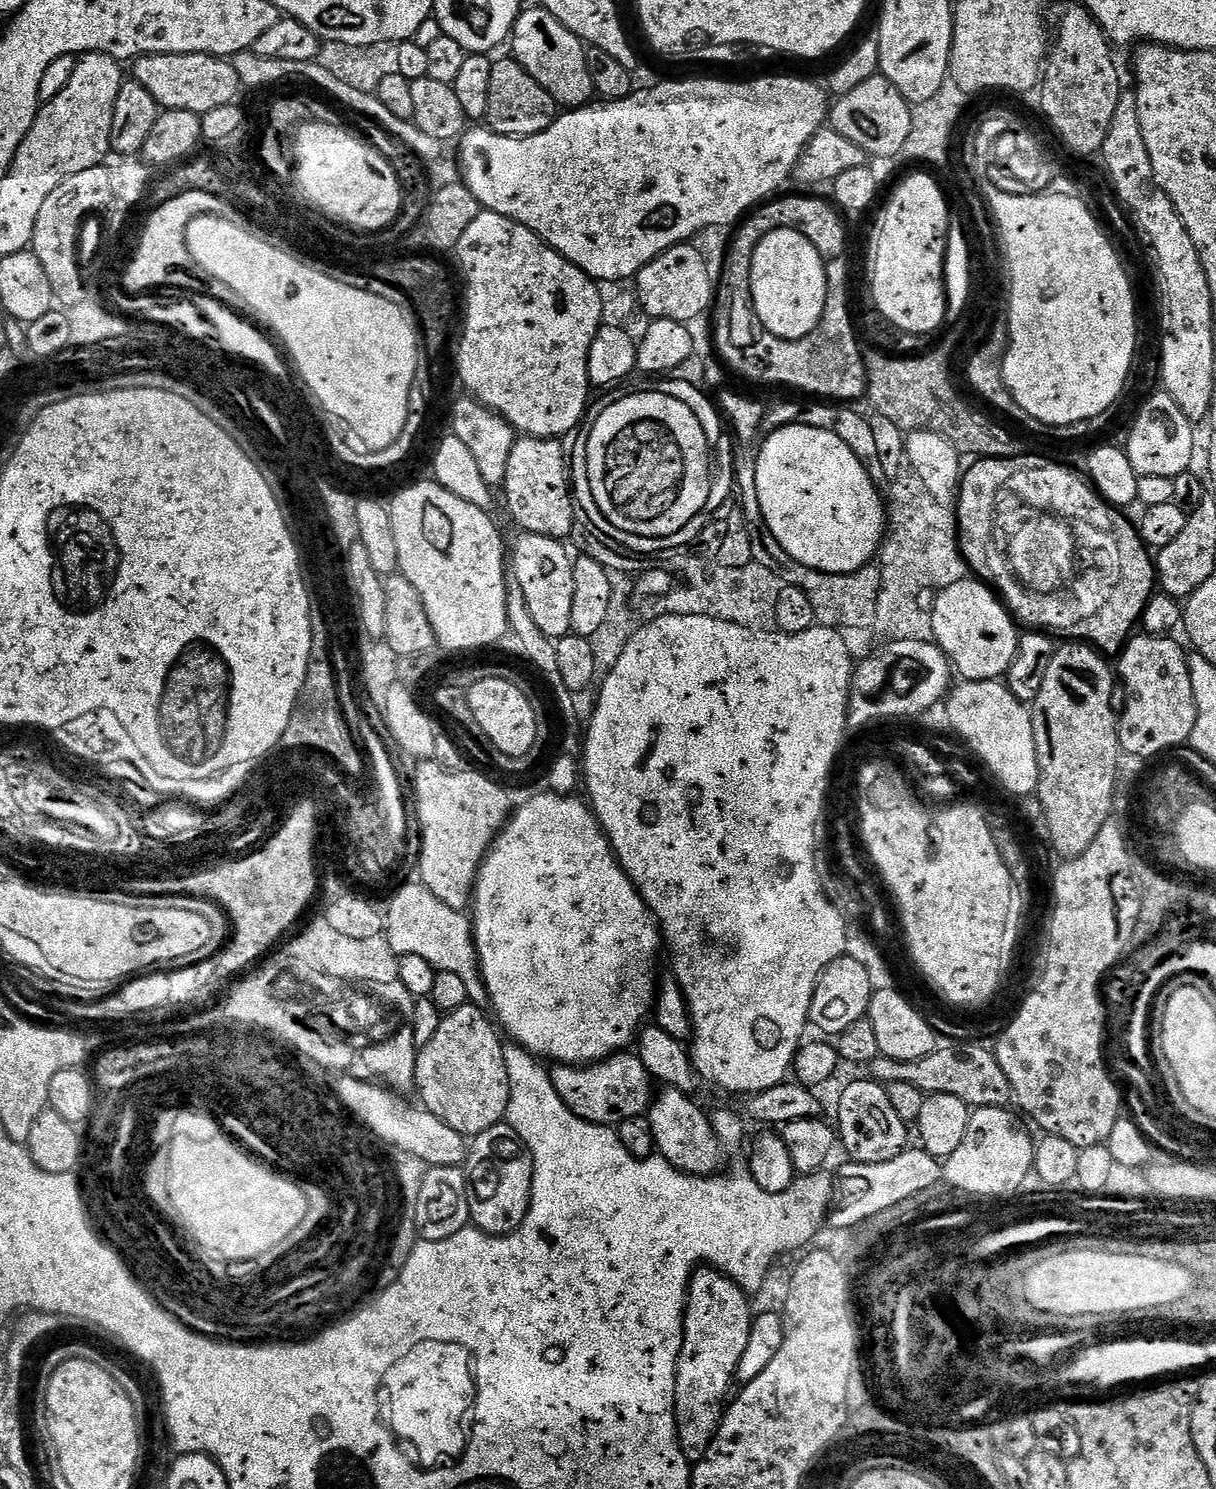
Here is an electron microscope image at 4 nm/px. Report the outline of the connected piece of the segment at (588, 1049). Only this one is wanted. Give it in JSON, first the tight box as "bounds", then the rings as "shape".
{"bounds":[470,790,662,1066],"shape":[[[544,790],[541,796],[530,797],[517,812],[515,809],[480,864],[470,901],[472,943],[476,946],[480,976],[484,980],[485,990],[488,991],[488,1004],[495,1023],[511,1043],[519,1044],[531,1056],[541,1061],[553,1060],[551,1063],[556,1066],[599,1064],[601,1060],[607,1060],[617,1052],[625,1051],[631,1045],[628,1043],[637,1039],[642,1025],[653,1011],[652,971],[656,968],[656,955],[662,952],[662,933],[656,923],[656,917],[648,909],[648,904],[641,899],[640,892],[630,877],[621,868],[616,853],[612,851],[612,846],[596,819],[596,813],[583,799],[576,799],[575,795],[557,796],[551,790]]]}

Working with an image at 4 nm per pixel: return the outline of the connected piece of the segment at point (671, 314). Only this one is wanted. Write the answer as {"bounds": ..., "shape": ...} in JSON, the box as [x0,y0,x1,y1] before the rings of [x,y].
{"bounds":[634,242,714,324],"shape":[[[691,242],[675,244],[651,260],[634,277],[634,287],[644,313],[652,320],[673,320],[687,324],[690,320],[701,319],[714,304],[714,277],[710,270],[706,270],[702,254],[698,254]]]}

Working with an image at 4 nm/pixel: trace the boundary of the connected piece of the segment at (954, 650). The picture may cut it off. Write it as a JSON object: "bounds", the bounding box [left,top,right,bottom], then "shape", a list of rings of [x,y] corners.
{"bounds":[928,578,1020,681],"shape":[[[967,578],[937,591],[928,614],[928,625],[933,642],[963,681],[1001,679],[1017,656],[1020,637],[1019,631],[1016,632],[1017,625],[995,591],[979,579]]]}

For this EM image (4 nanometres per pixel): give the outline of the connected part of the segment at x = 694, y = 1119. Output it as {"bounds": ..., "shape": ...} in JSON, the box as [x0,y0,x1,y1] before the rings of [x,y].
{"bounds":[646,1088,722,1178],"shape":[[[664,1088],[648,1106],[646,1118],[650,1122],[650,1130],[654,1134],[656,1152],[664,1161],[688,1176],[705,1178],[717,1175],[720,1168],[720,1151],[722,1145],[712,1128],[709,1113],[704,1113],[692,1101],[693,1097],[677,1088]]]}

